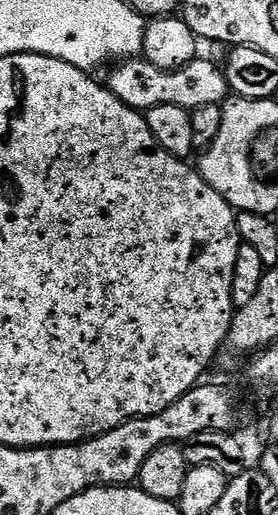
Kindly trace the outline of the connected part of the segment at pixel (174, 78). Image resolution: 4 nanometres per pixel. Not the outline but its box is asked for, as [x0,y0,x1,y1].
[107,57,231,113]

